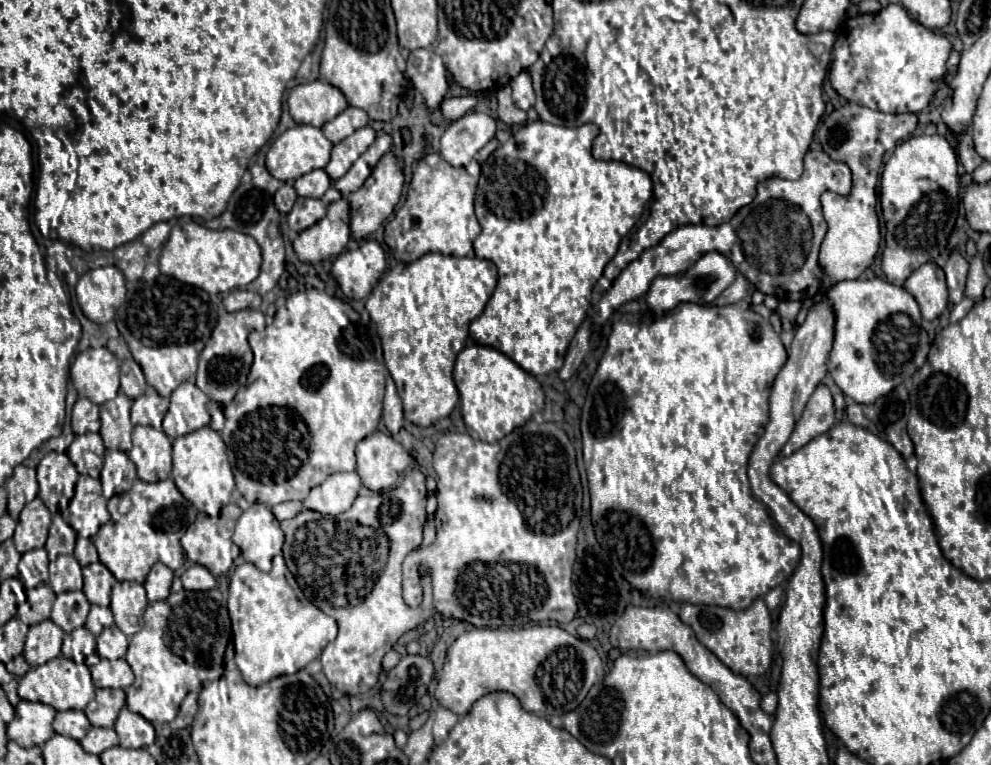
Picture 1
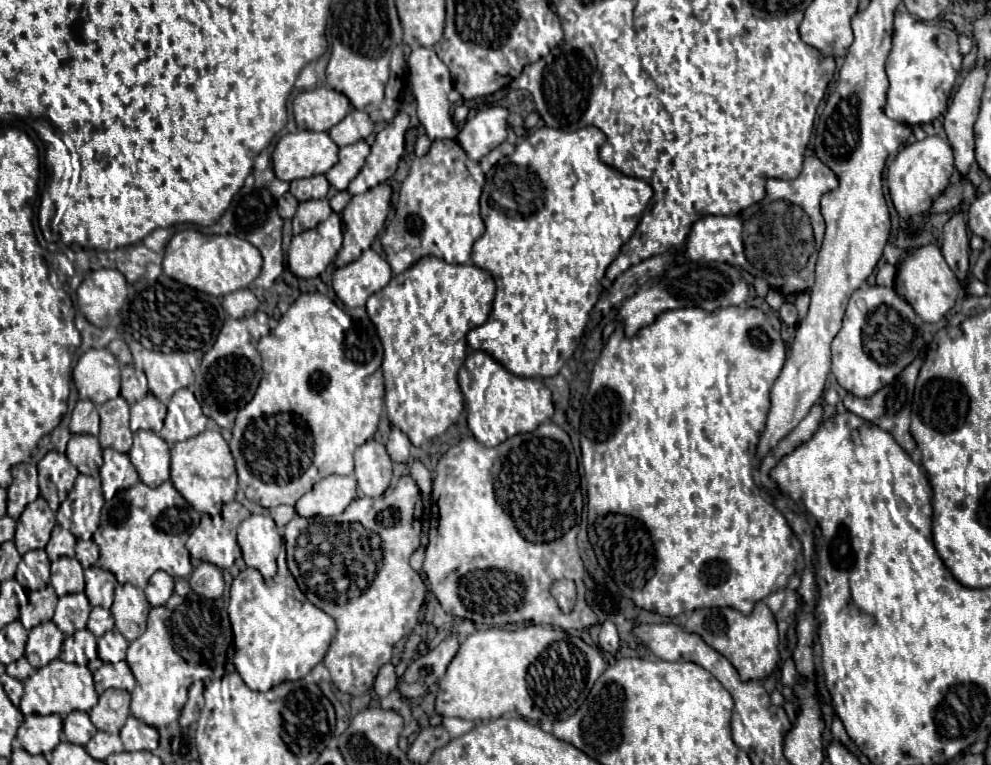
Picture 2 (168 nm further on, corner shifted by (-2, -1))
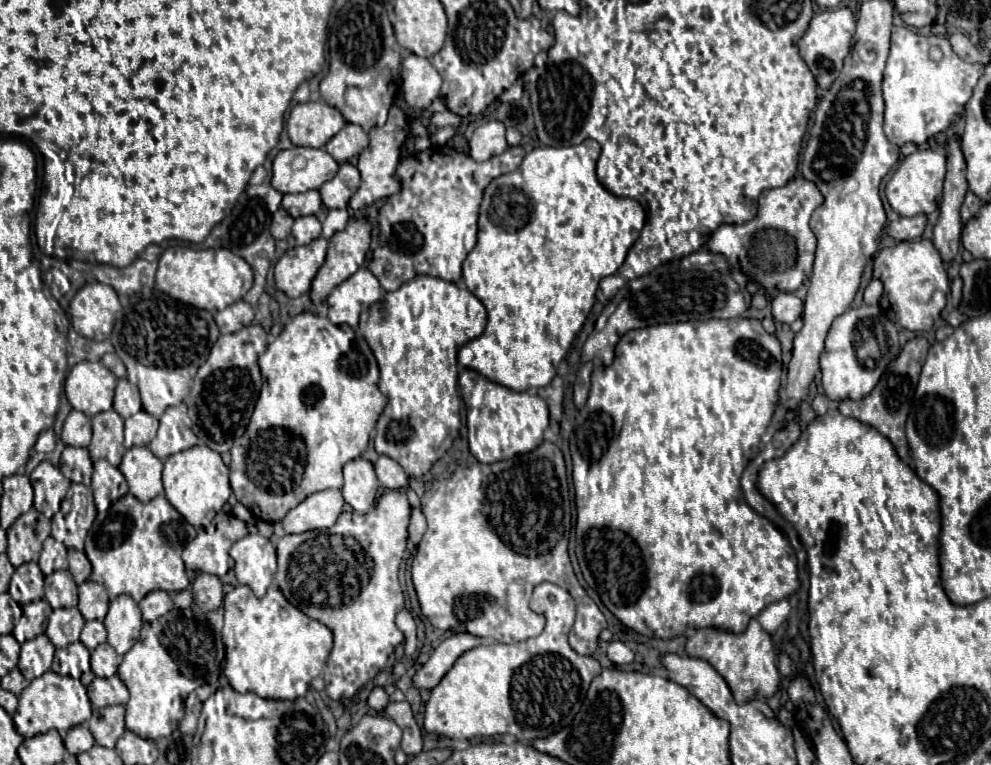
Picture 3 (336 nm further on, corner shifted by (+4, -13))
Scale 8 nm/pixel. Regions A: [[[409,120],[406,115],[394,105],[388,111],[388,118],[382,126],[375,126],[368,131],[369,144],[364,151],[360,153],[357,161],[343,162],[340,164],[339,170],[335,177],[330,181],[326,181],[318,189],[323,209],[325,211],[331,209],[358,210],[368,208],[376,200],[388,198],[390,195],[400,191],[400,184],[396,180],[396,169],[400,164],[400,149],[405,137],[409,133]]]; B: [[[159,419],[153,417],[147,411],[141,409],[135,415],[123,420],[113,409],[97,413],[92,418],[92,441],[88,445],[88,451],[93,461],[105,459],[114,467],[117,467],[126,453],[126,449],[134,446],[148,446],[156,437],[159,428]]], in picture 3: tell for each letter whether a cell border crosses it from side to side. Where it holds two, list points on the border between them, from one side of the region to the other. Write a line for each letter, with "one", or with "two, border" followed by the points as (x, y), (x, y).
A: two, border (355, 162), (359, 171), (360, 181), (348, 200), (348, 207)
B: two, border (124, 420), (123, 445), (126, 448)

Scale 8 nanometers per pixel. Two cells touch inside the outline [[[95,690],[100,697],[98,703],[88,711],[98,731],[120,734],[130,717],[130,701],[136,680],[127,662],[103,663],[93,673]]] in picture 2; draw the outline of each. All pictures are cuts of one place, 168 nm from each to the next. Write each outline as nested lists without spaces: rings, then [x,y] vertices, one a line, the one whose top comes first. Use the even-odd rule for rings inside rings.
[[[127,662],[103,663],[93,673],[95,690],[98,694],[104,693],[107,689],[119,689],[132,692],[136,687],[136,680]]]
[[[107,689],[100,694],[98,703],[88,711],[98,731],[120,734],[121,728],[130,717],[131,694],[119,689]]]

